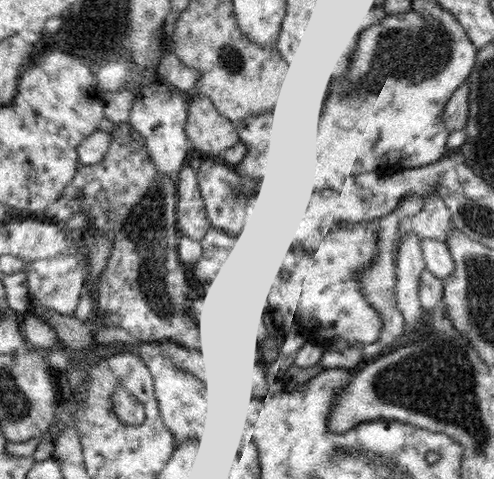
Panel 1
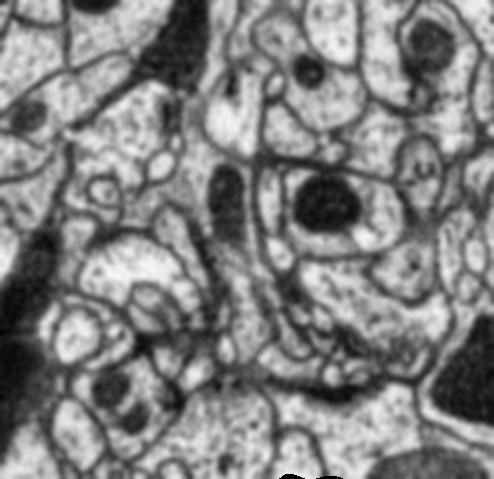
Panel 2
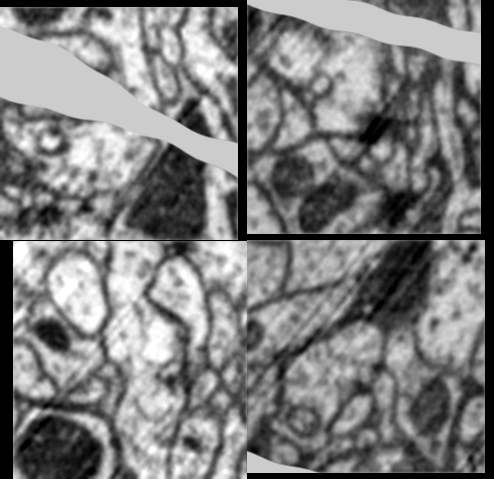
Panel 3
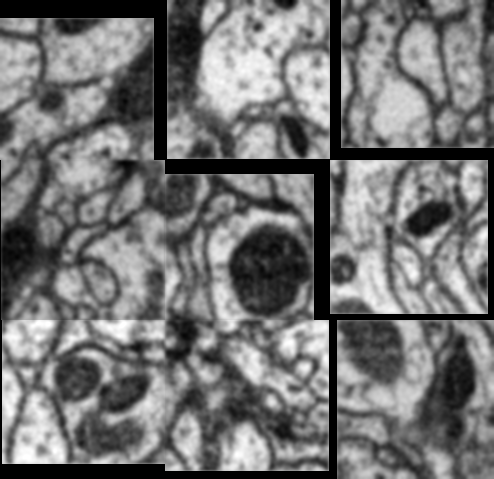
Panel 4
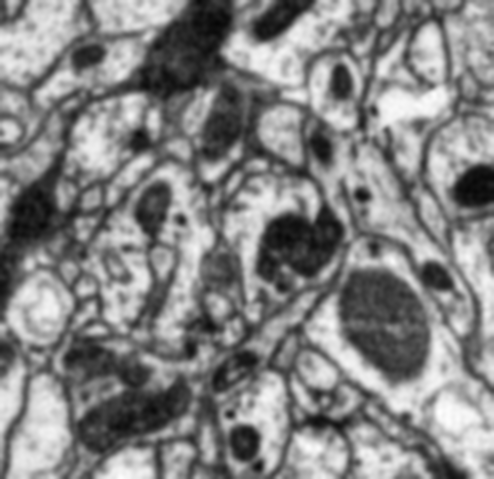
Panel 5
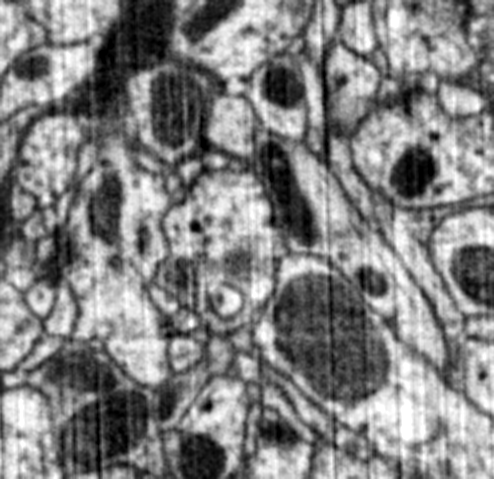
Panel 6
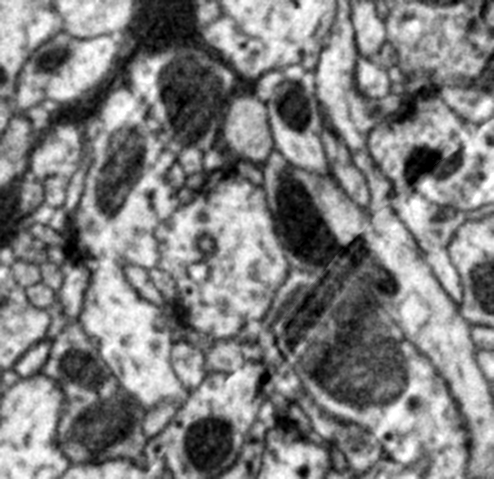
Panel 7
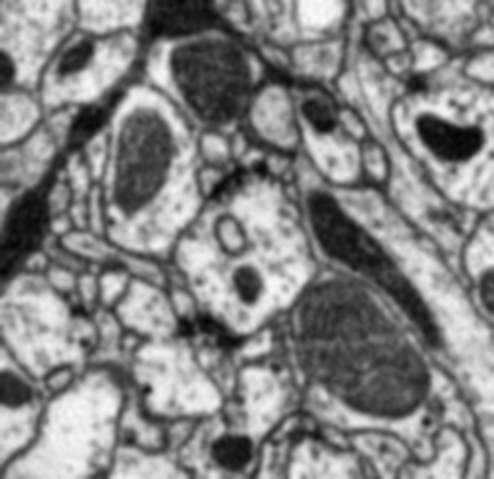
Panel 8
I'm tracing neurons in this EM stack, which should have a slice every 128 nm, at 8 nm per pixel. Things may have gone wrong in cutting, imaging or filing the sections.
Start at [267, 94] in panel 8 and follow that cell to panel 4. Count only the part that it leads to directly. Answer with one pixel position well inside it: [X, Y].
[258, 150]

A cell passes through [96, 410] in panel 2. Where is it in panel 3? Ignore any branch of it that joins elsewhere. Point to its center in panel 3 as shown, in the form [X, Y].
[320, 200]

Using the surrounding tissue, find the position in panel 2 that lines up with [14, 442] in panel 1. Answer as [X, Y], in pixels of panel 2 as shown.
[112, 463]

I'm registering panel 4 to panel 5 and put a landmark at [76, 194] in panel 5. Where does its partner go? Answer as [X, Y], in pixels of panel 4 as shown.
[66, 219]

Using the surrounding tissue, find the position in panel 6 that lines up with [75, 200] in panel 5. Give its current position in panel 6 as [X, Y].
[24, 219]

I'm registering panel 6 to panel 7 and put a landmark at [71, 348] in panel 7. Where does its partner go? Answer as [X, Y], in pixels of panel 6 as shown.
[75, 347]

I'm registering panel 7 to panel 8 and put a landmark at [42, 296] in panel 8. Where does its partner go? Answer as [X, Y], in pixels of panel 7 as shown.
[15, 286]

